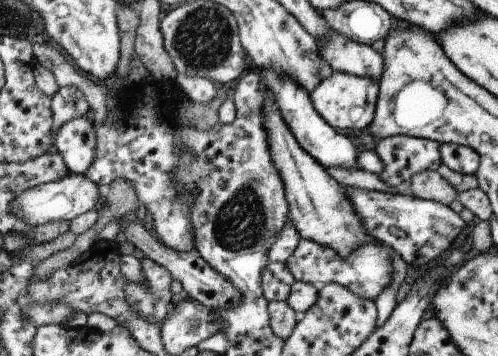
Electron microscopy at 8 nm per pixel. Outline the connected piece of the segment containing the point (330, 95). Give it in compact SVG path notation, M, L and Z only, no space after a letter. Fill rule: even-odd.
M334 71L328 78L325 78L318 84L314 91L309 92L309 99L317 113L333 128L341 132L346 128L350 130L365 129L371 124L373 114L375 113L375 104L379 91L379 80L368 77L351 75Z

